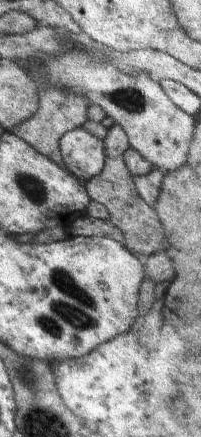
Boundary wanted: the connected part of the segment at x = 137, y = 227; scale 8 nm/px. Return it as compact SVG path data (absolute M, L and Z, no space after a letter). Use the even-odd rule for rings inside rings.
M114 124L108 129L107 137L103 140L105 149L105 163L101 173L86 182L86 191L91 200L105 205L111 223L125 235L125 246L136 255L146 257L149 254L172 250L172 246L165 236L165 229L159 221L154 207L147 205L137 193L133 183L133 176L129 173L123 154L130 147L127 134L120 125Z

